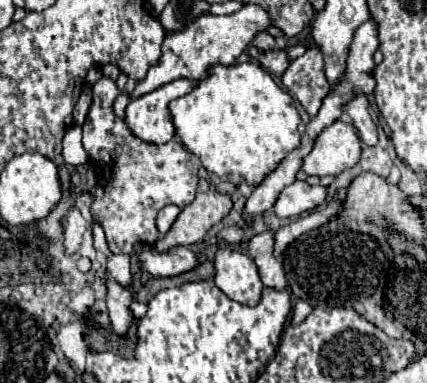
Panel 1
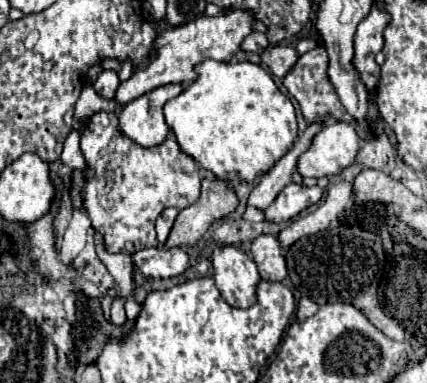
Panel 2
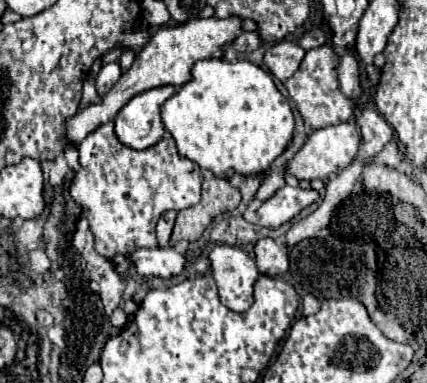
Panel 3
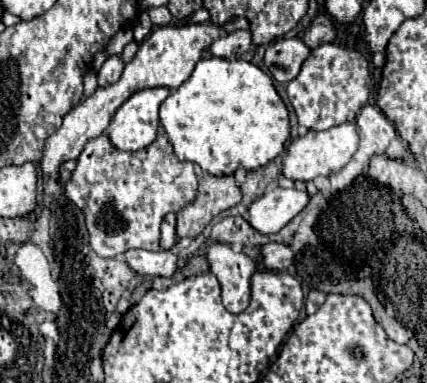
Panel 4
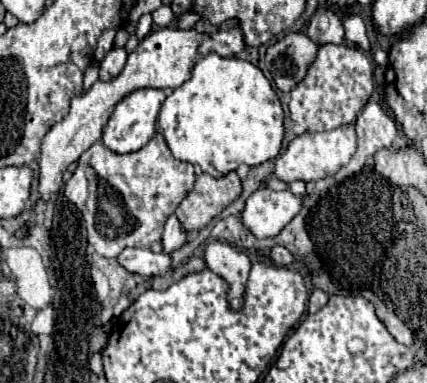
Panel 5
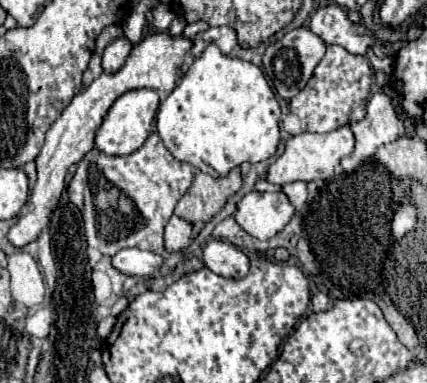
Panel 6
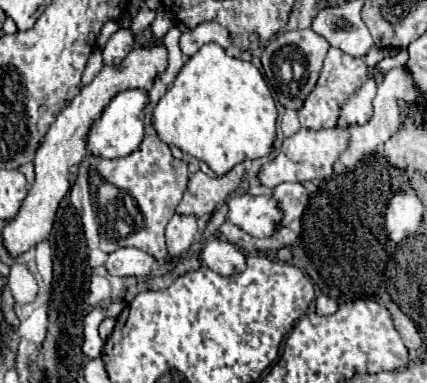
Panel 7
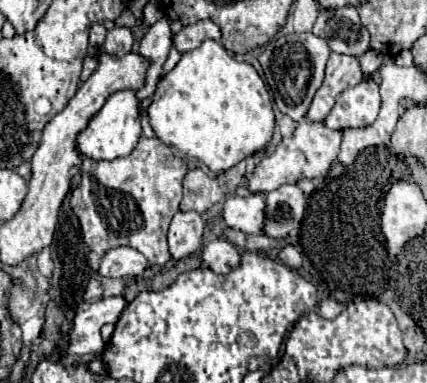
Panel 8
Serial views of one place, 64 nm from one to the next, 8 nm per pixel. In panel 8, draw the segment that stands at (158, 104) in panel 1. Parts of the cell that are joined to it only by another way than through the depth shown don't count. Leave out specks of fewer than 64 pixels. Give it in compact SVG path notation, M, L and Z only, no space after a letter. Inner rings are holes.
M120 90L120 92L114 92L106 100L106 104L100 108L100 112L96 112L90 118L88 126L78 134L76 144L78 144L78 152L82 156L86 156L86 158L92 158L92 160L114 160L114 158L130 154L132 148L136 146L140 134L142 134L142 128L140 128L136 92L134 90Z

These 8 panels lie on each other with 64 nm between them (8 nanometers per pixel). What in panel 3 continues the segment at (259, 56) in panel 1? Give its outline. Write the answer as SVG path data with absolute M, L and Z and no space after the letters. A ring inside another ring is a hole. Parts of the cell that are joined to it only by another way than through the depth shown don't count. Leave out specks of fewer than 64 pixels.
M282 40L272 44L266 54L264 54L264 64L268 66L268 70L280 80L288 80L296 68L300 66L300 60L304 58L306 50L300 48L300 44L290 42L290 40Z

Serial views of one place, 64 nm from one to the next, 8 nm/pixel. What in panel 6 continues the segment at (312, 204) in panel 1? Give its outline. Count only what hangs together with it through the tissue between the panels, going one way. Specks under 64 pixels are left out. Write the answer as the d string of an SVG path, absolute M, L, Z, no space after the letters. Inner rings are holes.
M250 192L238 204L234 220L242 230L258 240L268 240L292 218L294 208L282 192Z

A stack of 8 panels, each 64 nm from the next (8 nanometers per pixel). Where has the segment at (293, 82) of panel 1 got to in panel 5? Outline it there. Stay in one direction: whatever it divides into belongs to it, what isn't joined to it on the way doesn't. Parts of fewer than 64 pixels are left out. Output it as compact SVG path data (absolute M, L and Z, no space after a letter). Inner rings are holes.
M336 44L320 46L308 76L290 92L290 118L308 132L326 132L344 124L352 124L374 92L372 60L356 50Z

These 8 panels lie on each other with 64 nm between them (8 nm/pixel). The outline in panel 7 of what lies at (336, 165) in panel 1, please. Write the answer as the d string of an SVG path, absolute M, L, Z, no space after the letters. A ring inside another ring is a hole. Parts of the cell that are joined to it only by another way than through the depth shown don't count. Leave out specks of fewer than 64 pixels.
M300 128L294 136L284 138L284 144L278 152L278 156L270 162L266 162L260 172L258 180L260 184L274 188L282 182L306 182L306 180L324 180L332 174L332 166L338 160L338 156L348 146L348 132L346 128L328 128L328 130L310 130Z

